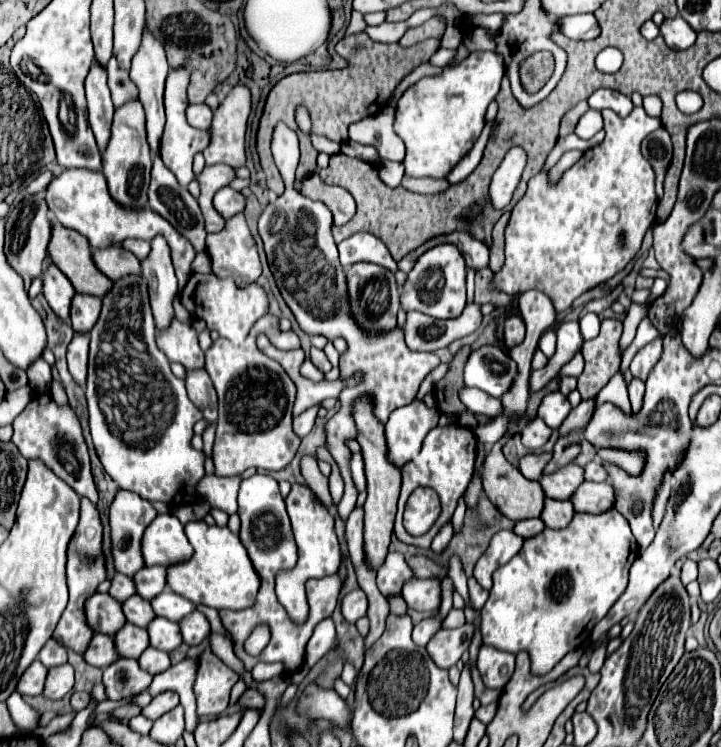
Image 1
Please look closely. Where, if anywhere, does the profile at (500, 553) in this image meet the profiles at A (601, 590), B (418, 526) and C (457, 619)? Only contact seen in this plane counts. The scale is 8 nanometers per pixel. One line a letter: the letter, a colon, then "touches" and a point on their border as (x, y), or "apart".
A: touches (505, 564)
B: apart
C: apart

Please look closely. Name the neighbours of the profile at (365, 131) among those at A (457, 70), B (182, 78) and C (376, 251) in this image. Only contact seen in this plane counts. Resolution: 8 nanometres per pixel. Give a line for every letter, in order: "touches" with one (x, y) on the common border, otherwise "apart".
A: touches (398, 135)
B: apart
C: apart

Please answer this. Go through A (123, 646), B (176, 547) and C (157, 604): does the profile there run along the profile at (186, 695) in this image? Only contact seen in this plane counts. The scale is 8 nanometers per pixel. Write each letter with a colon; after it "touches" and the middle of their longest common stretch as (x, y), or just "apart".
A: apart
B: apart
C: apart

